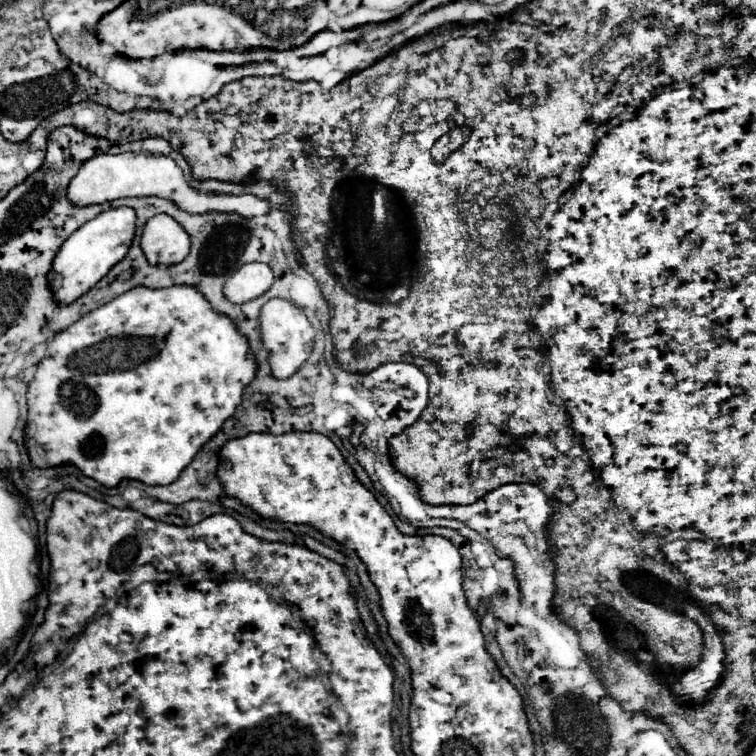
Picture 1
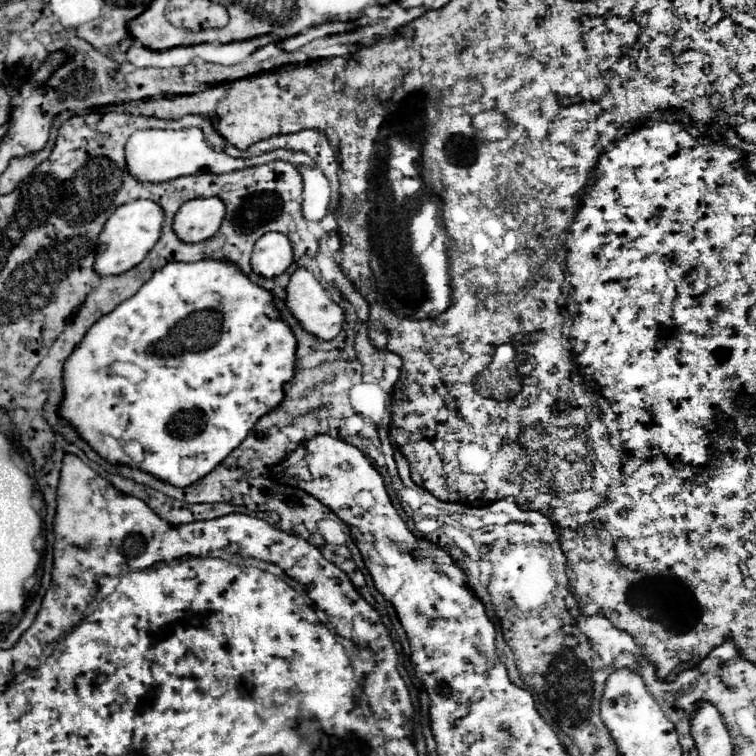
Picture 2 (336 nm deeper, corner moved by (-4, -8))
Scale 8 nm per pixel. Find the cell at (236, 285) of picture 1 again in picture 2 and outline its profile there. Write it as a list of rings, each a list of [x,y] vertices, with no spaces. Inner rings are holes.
[[[270,233],[258,239],[252,253],[252,271],[266,279],[282,275],[292,263],[290,241],[282,233]]]

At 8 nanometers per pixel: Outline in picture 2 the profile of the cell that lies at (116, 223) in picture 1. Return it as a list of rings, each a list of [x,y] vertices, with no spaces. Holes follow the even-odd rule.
[[[146,199],[132,201],[132,203],[126,203],[126,205],[120,205],[118,209],[114,209],[114,213],[108,217],[108,221],[104,223],[104,227],[98,235],[94,271],[100,277],[108,277],[108,275],[120,275],[120,273],[136,267],[138,263],[142,263],[146,253],[160,239],[162,219],[164,219],[162,209],[154,201],[146,201]]]

